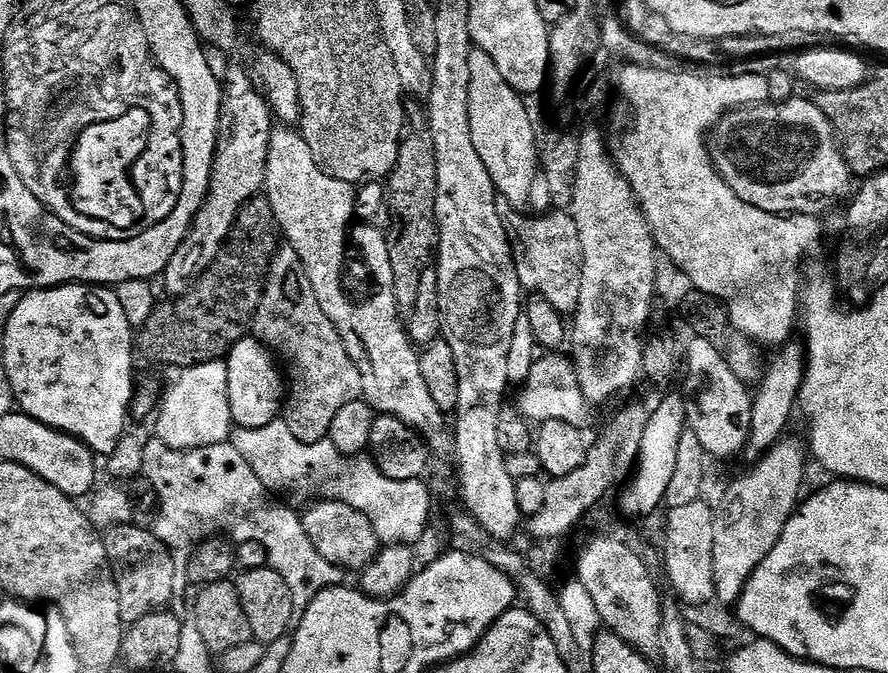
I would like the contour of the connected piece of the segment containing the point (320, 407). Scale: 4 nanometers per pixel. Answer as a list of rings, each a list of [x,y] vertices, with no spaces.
[[[286,254],[271,265],[263,287],[264,296],[254,319],[255,339],[275,353],[282,364],[284,359],[288,385],[282,418],[290,426],[290,434],[303,444],[316,444],[327,437],[334,414],[346,402],[361,399],[360,371],[354,366],[331,318],[319,309],[294,255]]]

